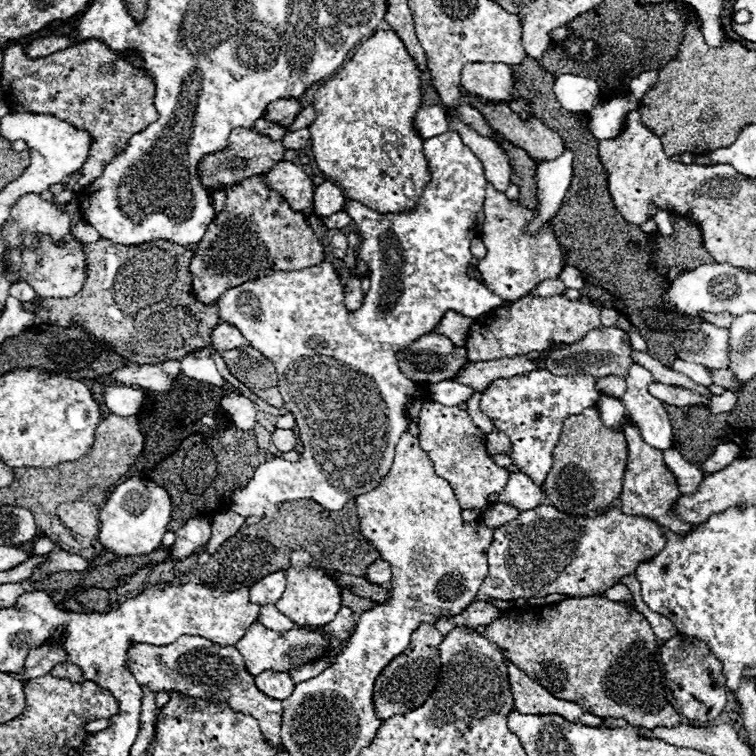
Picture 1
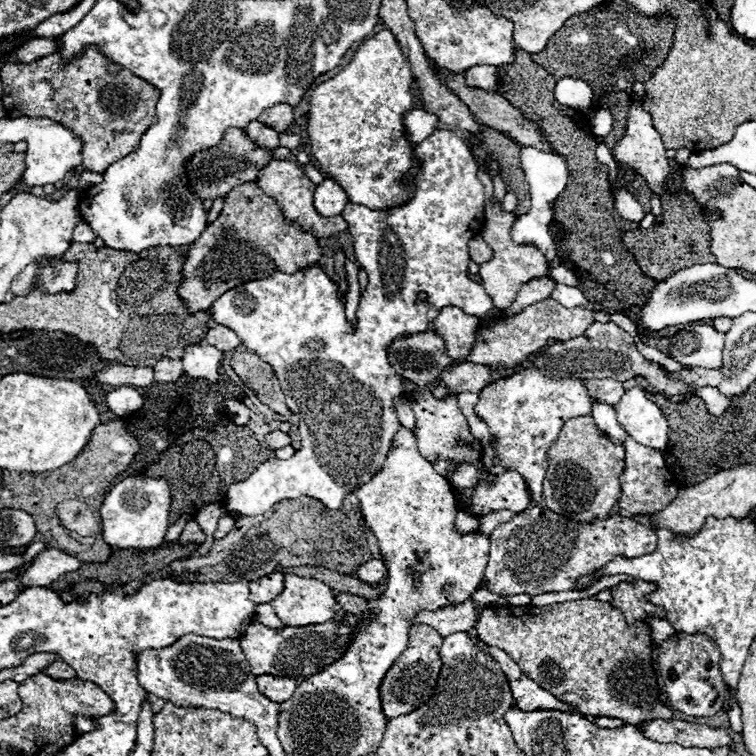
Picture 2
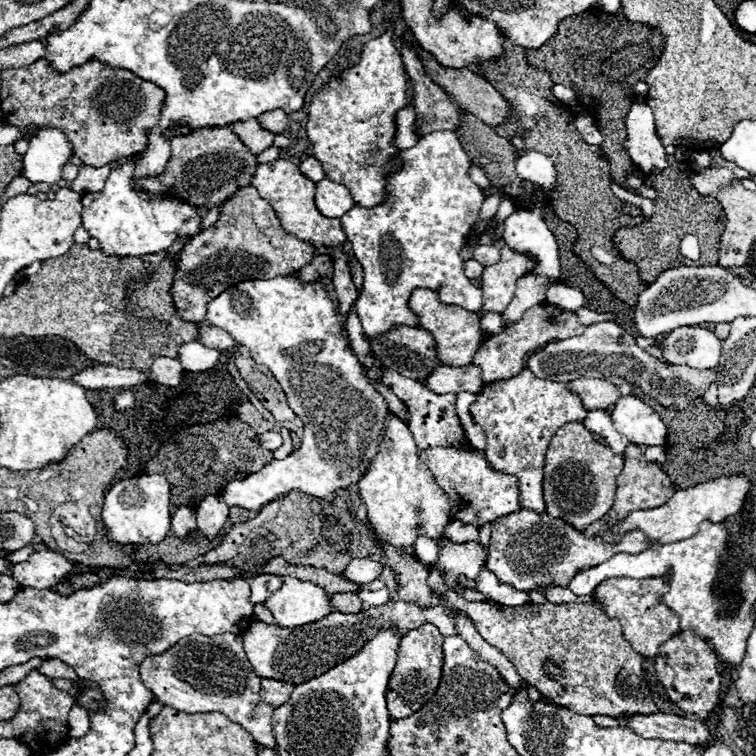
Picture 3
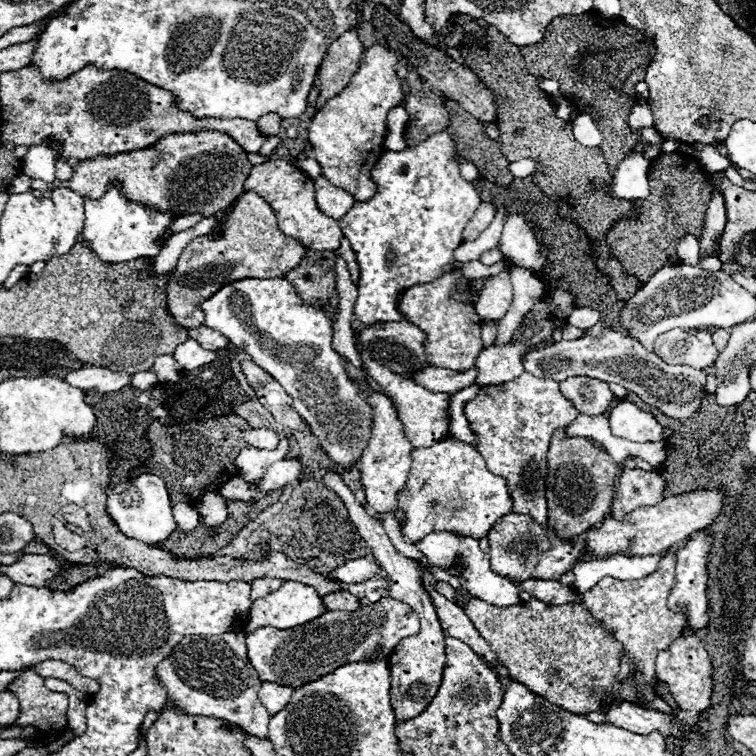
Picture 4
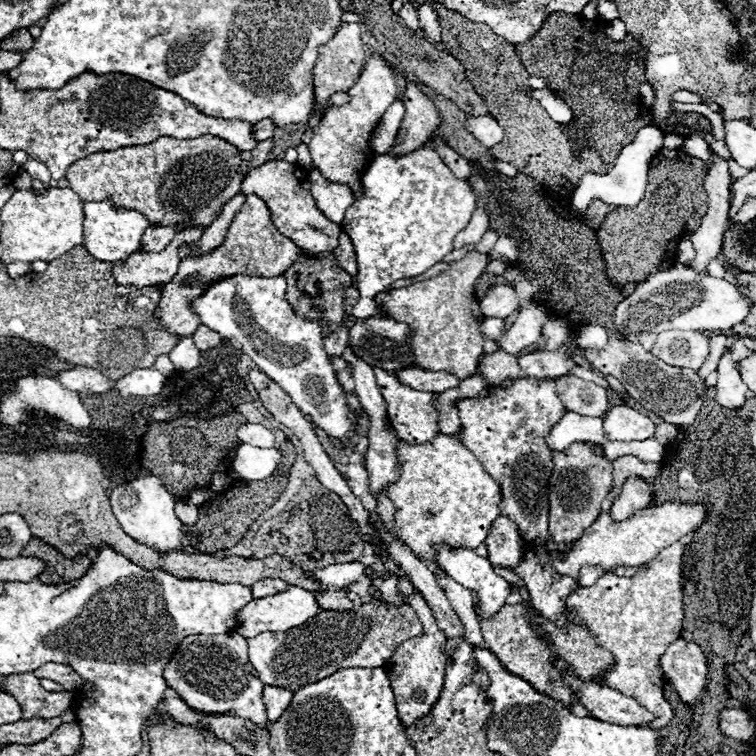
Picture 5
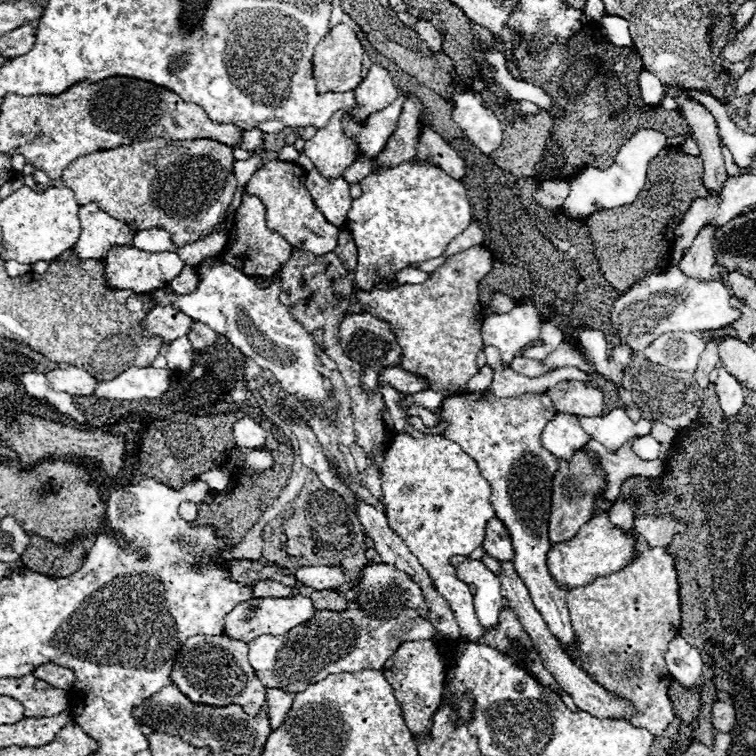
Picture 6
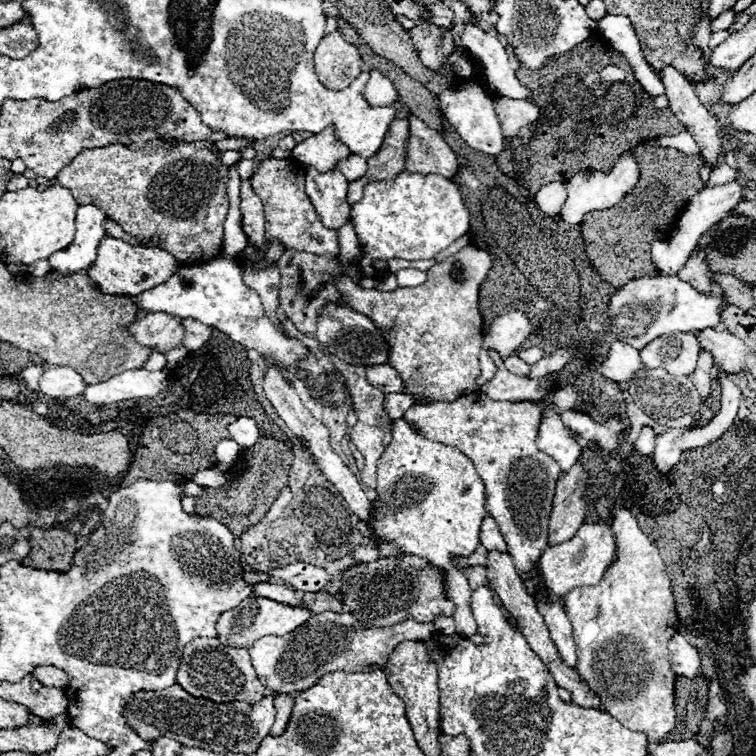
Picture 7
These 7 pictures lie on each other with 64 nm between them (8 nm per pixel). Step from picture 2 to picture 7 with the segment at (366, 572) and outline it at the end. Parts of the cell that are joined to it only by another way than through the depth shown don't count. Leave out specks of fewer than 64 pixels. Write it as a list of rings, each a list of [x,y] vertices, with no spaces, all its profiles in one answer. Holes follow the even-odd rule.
[[[294,562],[282,568],[270,570],[270,580],[290,586],[296,592],[320,592],[326,588],[326,584],[332,578],[322,568],[316,568],[304,562]]]

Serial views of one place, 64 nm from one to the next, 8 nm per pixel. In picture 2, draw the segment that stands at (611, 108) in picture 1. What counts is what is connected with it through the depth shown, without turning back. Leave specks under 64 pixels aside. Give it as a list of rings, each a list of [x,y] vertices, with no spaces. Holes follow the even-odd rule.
[[[590,110],[592,132],[597,136],[606,136],[613,128],[612,114],[608,110]]]

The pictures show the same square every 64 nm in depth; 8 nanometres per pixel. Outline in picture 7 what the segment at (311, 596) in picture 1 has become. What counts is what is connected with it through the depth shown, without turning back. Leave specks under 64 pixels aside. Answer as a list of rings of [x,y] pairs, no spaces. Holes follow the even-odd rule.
[[[248,596],[236,608],[232,608],[230,612],[226,612],[226,614],[222,614],[218,618],[216,632],[218,632],[218,640],[224,646],[250,648],[262,636],[268,636],[268,634],[274,634],[274,636],[290,634],[300,624],[304,624],[310,616],[312,616],[312,612],[308,608],[304,608],[304,606],[300,606],[300,608],[286,608],[286,606],[282,606],[282,604],[274,602],[274,600],[266,600],[266,598],[258,598],[258,596]]]

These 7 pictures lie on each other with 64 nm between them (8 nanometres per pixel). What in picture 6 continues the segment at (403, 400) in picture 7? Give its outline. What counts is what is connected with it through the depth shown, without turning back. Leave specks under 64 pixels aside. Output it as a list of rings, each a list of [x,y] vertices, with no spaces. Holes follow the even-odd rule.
[[[422,390],[422,392],[416,392],[416,394],[410,394],[404,398],[404,406],[422,406],[422,408],[428,408],[432,412],[438,410],[440,402],[446,398],[446,394],[436,394],[436,392],[430,392],[430,390]]]

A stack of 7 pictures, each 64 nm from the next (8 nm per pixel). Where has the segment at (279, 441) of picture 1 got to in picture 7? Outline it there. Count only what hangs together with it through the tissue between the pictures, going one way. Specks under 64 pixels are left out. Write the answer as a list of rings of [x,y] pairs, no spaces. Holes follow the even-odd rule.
[[[240,416],[236,422],[232,422],[232,424],[228,426],[228,432],[230,432],[230,436],[232,436],[242,448],[256,444],[256,442],[260,440],[260,436],[262,436],[260,430],[256,428],[256,422],[254,422],[252,418],[246,418],[246,416]]]

